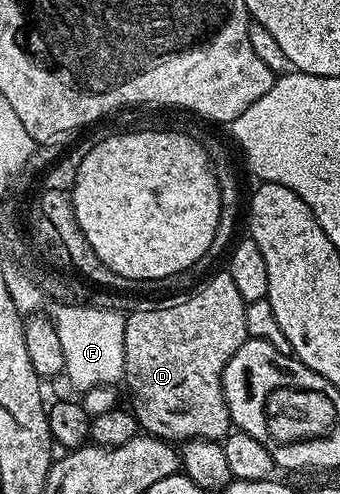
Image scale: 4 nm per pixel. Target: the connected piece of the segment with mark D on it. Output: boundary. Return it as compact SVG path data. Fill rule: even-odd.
M227 272L210 273L200 284L184 295L182 302L169 302L166 306L153 306L150 310L137 310L125 319L124 385L129 385L131 409L137 417L138 427L146 435L155 438L188 440L206 438L212 442L224 439L230 433L229 409L223 392L223 372L249 337L245 307L239 296L235 280Z

